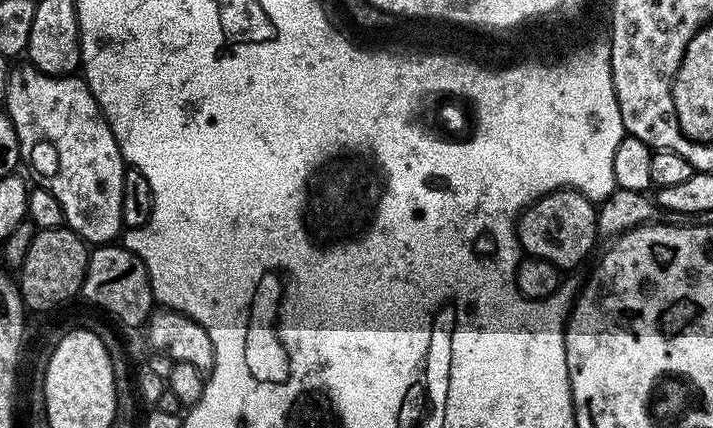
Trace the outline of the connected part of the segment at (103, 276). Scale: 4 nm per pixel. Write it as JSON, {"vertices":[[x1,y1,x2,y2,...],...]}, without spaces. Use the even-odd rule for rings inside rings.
{"vertices":[[116,242,96,246,89,251,82,296,90,303,105,308,113,316,113,321,121,320,132,328,139,324,141,327,154,311,154,297,146,266,129,248]]}

